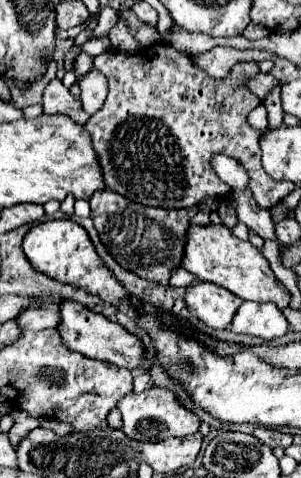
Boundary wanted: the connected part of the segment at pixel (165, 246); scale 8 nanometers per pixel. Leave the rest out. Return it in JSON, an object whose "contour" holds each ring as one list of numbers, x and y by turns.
{"contour":[[108,188,96,192,90,198,90,206,92,206,92,220,100,234,100,240,126,270,132,270,140,278,168,284,170,272,180,266,180,260,184,256,186,230,190,218,198,212,198,208,196,206,182,210,148,208,130,202,128,198,114,194]]}

